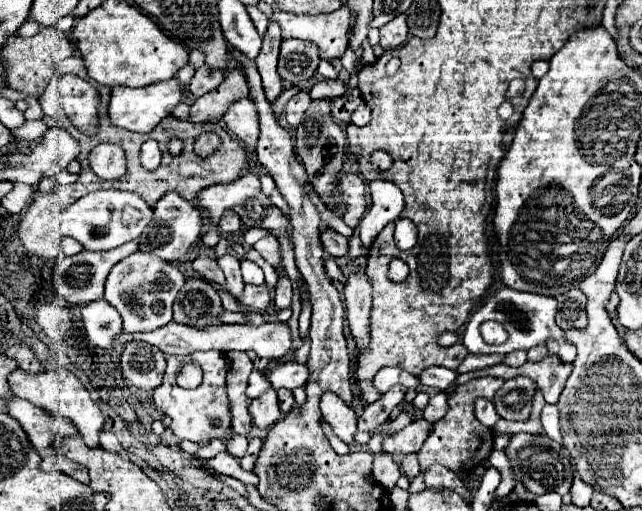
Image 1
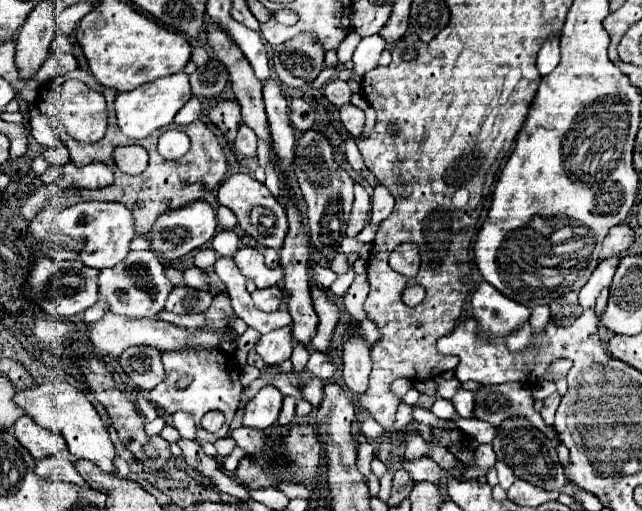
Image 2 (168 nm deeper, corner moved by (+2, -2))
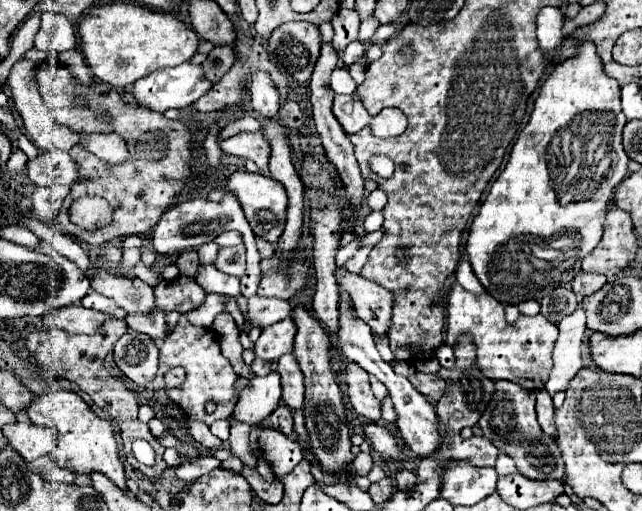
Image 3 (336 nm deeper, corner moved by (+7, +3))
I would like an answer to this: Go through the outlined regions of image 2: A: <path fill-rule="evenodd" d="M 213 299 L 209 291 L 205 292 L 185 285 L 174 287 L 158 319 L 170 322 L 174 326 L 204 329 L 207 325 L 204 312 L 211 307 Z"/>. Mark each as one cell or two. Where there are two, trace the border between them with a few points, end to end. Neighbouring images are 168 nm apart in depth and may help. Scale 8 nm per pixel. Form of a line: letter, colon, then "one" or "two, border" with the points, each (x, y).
A: two, border (164, 310), (166, 309), (177, 314), (203, 313)

